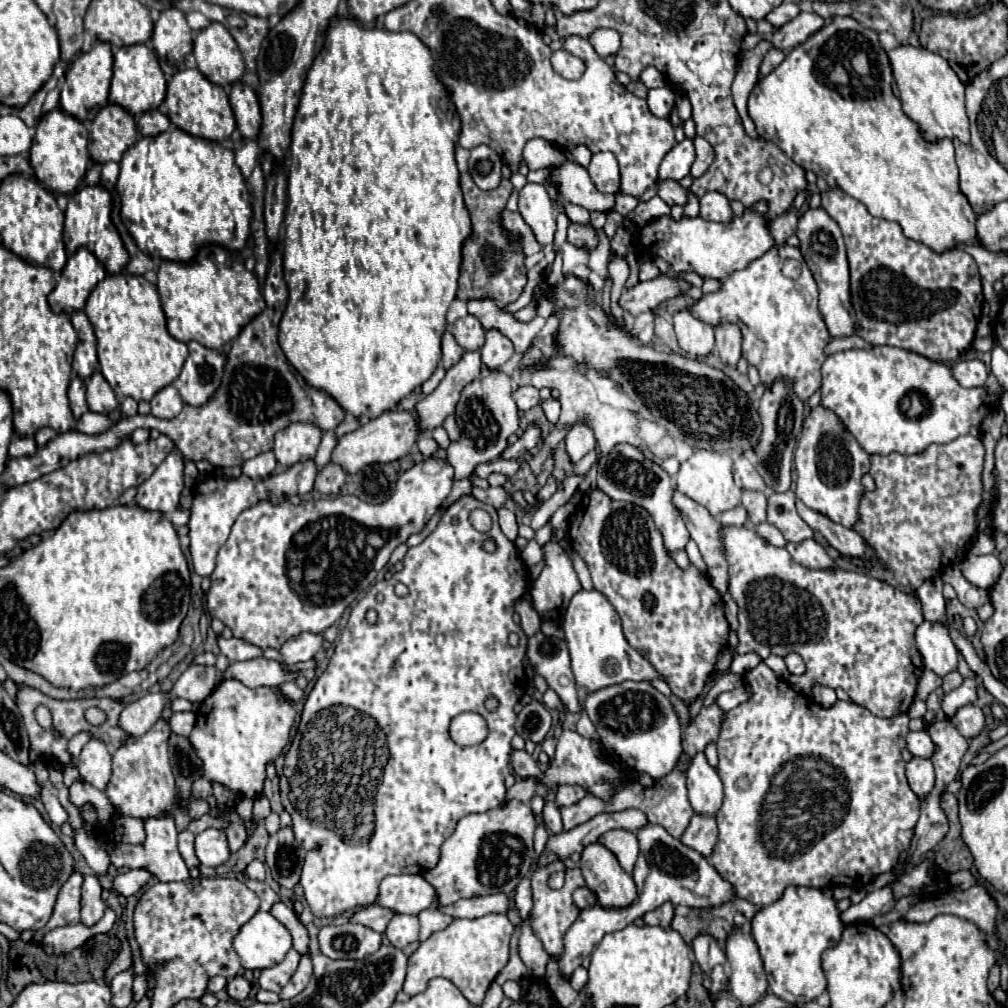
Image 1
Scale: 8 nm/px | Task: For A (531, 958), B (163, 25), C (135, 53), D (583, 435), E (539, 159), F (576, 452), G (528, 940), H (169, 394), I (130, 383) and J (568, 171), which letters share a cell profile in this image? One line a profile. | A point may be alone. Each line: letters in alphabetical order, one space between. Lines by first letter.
A G
B
C
D F
E
H
I
J

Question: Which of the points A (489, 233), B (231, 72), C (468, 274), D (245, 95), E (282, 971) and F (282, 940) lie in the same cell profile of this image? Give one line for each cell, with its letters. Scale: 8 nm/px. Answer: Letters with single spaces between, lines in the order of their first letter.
A C
B
D
E
F

